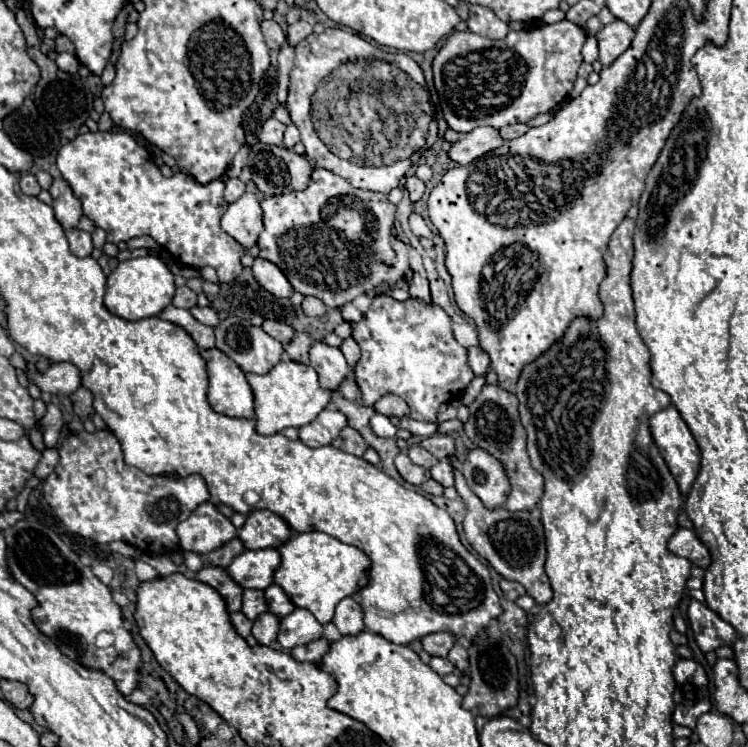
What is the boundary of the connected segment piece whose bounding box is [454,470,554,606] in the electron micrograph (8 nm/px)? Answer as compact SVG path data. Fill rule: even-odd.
M456 470L456 490L462 496L462 500L468 506L466 518L464 518L464 532L466 540L470 546L506 580L520 582L528 596L536 600L538 606L544 606L552 598L552 586L550 580L544 572L544 562L546 562L546 544L544 544L544 528L540 518L536 518L532 512L522 510L522 512L510 512L506 508L494 508L488 510L472 490L464 484L464 476L460 470Z

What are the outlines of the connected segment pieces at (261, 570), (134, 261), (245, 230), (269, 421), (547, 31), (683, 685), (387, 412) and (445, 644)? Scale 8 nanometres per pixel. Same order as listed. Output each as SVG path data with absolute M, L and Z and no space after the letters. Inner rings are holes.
M276 548L264 550L244 550L244 554L236 556L234 562L228 566L228 574L242 586L242 588L256 588L266 590L274 584L274 572L280 566L280 552Z
M158 256L130 258L118 264L118 268L108 276L108 288L104 304L106 308L124 320L142 320L158 316L174 298L176 284L174 274Z
M244 192L224 212L222 228L242 246L250 248L262 232L262 214L260 198L254 192Z
M282 360L268 374L246 374L256 398L256 430L260 434L276 434L284 428L300 428L310 424L332 400L332 392L324 390L312 366Z
M570 20L510 32L504 40L490 40L470 30L454 32L432 62L448 126L456 132L472 132L478 126L504 128L554 110L574 86L584 42L586 30Z
M680 658L674 664L674 678L676 678L674 692L676 710L672 714L672 720L674 724L682 724L694 730L696 720L712 706L706 672L696 660Z
M386 394L386 396L382 396L382 398L374 404L374 410L380 412L380 414L384 414L384 416L398 416L398 418L408 416L408 404L406 404L400 396L396 396L396 394Z
M432 632L422 638L422 646L432 656L448 656L450 648L456 644L456 636L450 632Z

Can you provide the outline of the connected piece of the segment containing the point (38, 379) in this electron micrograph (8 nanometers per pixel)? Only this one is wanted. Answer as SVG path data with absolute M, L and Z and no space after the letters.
M60 362L60 364L52 364L42 374L28 372L28 380L34 382L42 392L72 394L80 388L80 370L70 362Z

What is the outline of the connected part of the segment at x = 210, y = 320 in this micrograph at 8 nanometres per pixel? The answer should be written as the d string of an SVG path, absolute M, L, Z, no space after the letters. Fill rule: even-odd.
M194 306L190 312L192 312L192 316L194 316L198 322L202 322L204 326L216 328L216 326L220 324L220 318L218 318L218 314L216 314L212 308L200 308L200 306Z

